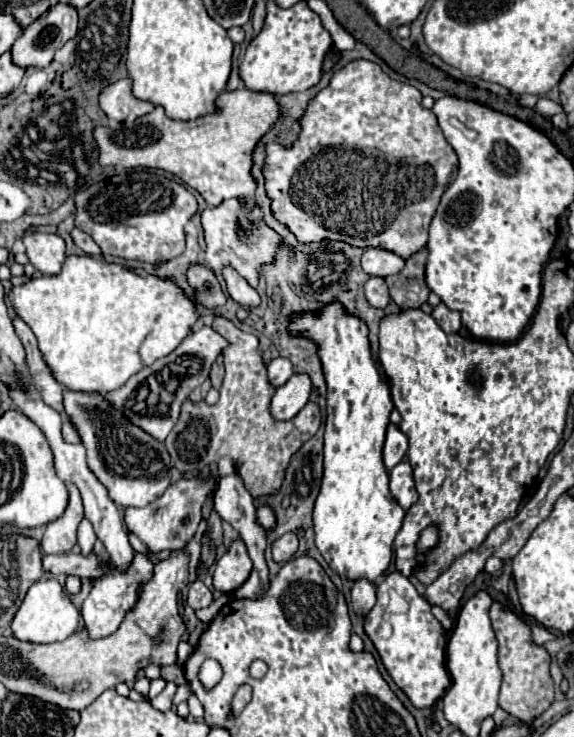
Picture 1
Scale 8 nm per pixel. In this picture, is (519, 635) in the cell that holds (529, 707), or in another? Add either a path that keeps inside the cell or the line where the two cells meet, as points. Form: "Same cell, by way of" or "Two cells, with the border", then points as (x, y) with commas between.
Same cell, by way of (522, 690)

